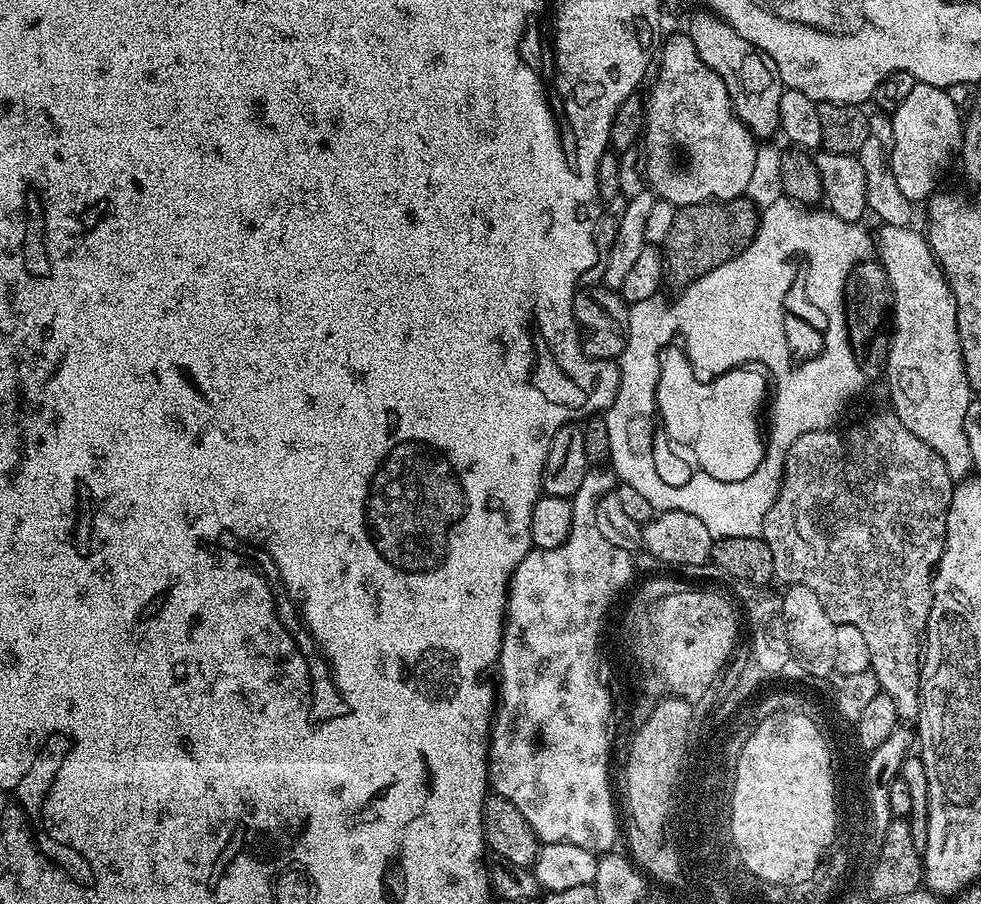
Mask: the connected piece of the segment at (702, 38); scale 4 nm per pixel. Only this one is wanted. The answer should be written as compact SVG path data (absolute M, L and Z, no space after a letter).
M700 10L700 13L689 22L686 35L692 39L700 61L710 66L710 70L714 70L718 78L722 78L728 97L732 99L732 109L736 112L736 117L753 136L763 138L777 135L776 104L780 101L782 85L768 57L759 52L753 44L746 42L746 38L739 36L719 16L707 10Z

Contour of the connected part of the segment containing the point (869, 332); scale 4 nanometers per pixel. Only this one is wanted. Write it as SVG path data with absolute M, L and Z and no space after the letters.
M869 258L856 264L846 278L844 287L844 321L848 327L848 341L862 370L865 381L872 382L885 375L890 343L890 317L892 316L892 287L886 270L879 259Z

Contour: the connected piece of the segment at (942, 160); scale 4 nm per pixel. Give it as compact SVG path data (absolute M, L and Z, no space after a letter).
M917 81L890 119L894 130L891 168L895 181L908 201L913 204L923 203L935 193L940 174L949 164L951 156L953 159L963 139L959 107L950 100L945 89Z

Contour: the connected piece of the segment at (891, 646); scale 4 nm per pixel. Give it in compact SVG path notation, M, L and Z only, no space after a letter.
M885 410L877 416L869 418L865 424L856 424L848 428L839 436L833 430L807 432L790 446L784 463L784 476L780 480L780 492L764 515L764 531L762 539L766 546L770 546L770 554L774 554L775 579L781 580L784 586L801 584L814 590L818 594L818 602L822 602L822 610L830 614L830 618L837 624L855 626L862 638L866 638L866 646L870 646L872 662L870 671L876 675L880 683L880 691L884 692L894 701L894 710L898 710L901 721L916 722L920 719L920 662L922 659L922 645L924 631L930 618L932 605L932 577L936 566L940 562L940 555L946 542L946 514L950 510L954 477L950 470L946 470L946 462L922 438L906 430L904 423L891 411Z

